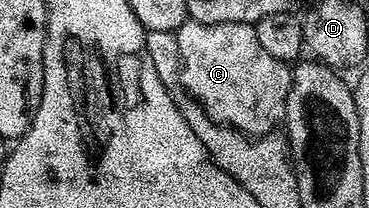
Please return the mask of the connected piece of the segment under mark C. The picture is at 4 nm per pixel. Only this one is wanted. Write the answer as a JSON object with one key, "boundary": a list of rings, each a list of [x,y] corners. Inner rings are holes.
{"boundary":[[[183,22],[174,31],[179,49],[179,82],[182,89],[196,102],[202,104],[207,115],[222,126],[232,126],[234,130],[248,136],[266,136],[276,129],[275,125],[285,119],[285,104],[291,87],[292,67],[281,60],[273,60],[257,40],[257,32],[250,22]]]}

